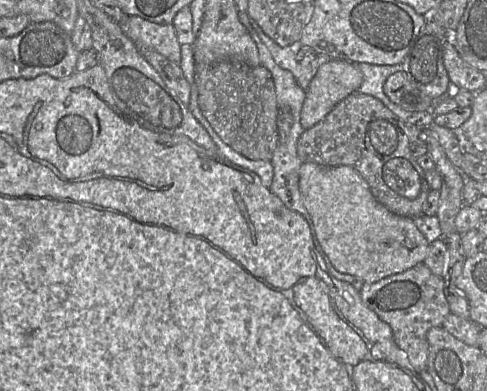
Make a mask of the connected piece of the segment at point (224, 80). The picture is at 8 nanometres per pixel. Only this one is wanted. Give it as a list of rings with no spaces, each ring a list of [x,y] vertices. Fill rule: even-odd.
[[[222,60],[210,65],[195,63],[195,84],[198,105],[206,120],[221,140],[250,160],[271,161],[278,145],[278,105],[272,74],[264,66],[252,67],[233,60]]]

